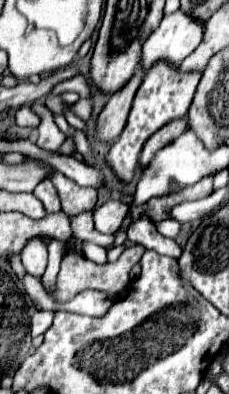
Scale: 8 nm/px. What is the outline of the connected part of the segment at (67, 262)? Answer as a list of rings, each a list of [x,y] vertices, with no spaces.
[[[139,244],[127,247],[118,260],[104,265],[97,265],[95,262],[75,254],[75,252],[69,252],[69,254],[63,256],[61,270],[59,270],[59,276],[57,276],[57,284],[55,284],[55,290],[51,292],[50,296],[55,302],[69,302],[71,298],[75,298],[75,294],[79,294],[81,290],[89,290],[89,288],[109,292],[109,294],[119,294],[129,286],[131,282],[129,273],[132,267],[140,261],[144,252],[145,248]]]

